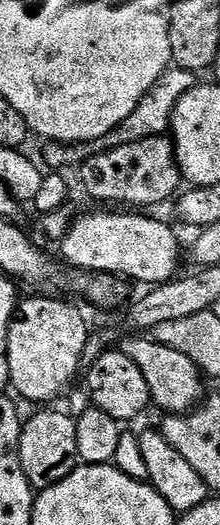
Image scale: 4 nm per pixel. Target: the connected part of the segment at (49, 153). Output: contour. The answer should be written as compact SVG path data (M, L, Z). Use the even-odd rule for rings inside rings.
M176 66L169 67L159 78L159 82L155 82L155 86L151 86L151 90L147 90L147 94L143 94L143 102L139 102L139 106L135 106L135 110L131 110L131 114L127 114L127 118L123 118L123 122L119 122L119 126L115 126L115 130L111 130L111 134L93 140L89 144L46 143L44 145L44 167L49 170L65 170L61 168L73 167L76 169L100 152L115 150L119 146L127 146L127 142L143 142L143 138L166 135L173 122L175 106L179 106L179 98L183 98L183 94L187 94L187 90L196 88L198 83L198 77L194 73Z

